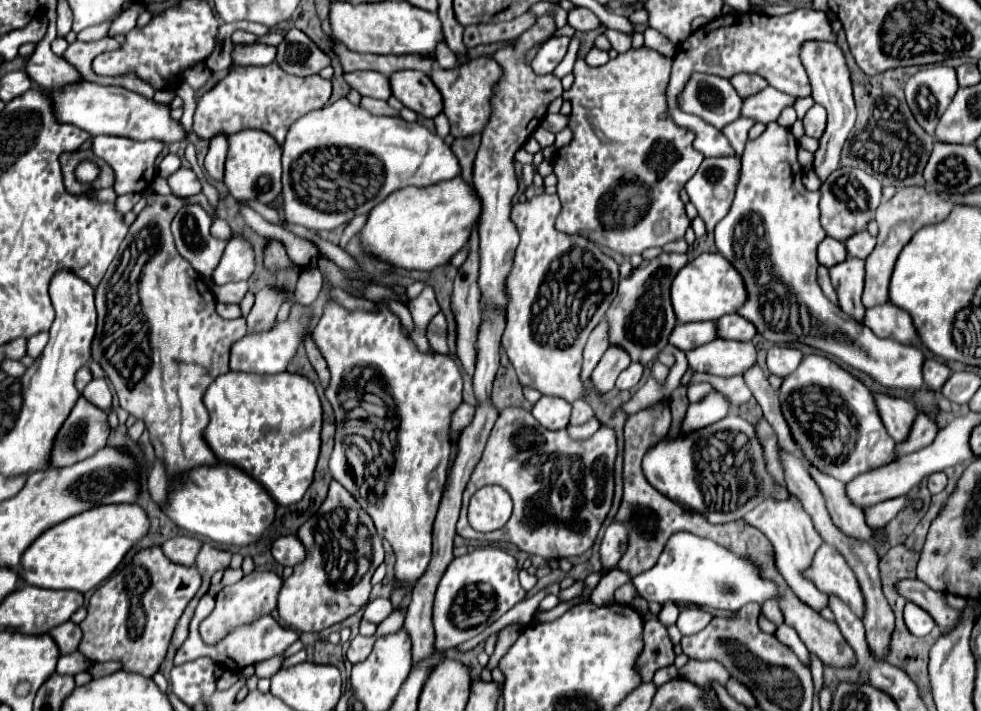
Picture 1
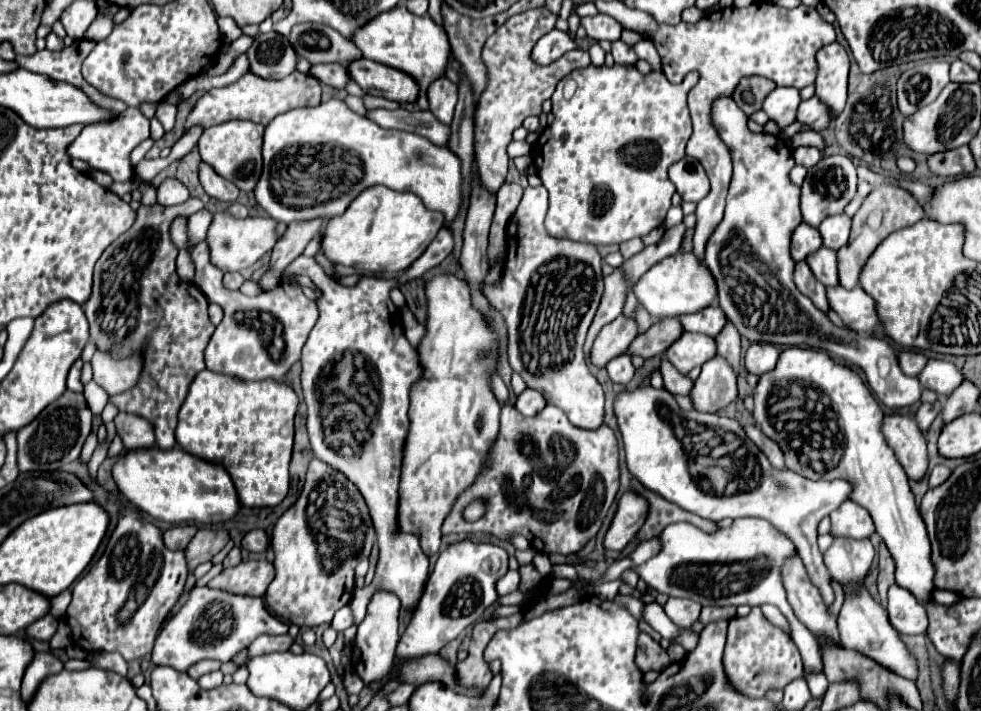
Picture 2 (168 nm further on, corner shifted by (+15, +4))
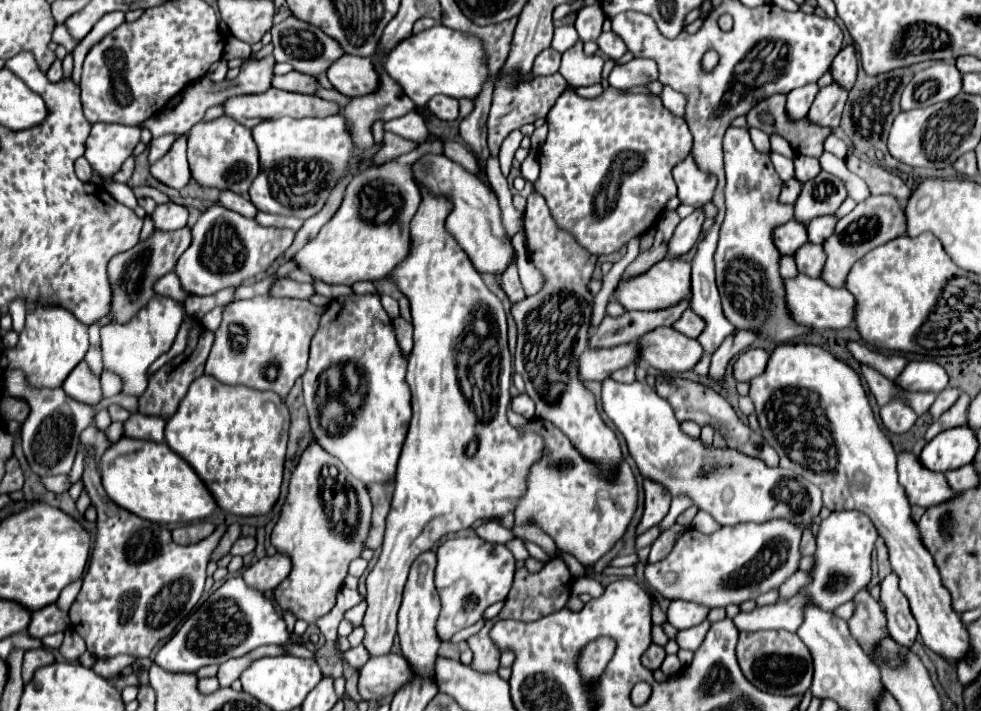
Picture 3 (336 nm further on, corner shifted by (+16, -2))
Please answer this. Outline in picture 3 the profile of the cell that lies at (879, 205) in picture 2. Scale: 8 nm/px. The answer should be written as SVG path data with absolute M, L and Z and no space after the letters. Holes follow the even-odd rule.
M868 196L864 202L860 202L848 216L840 218L836 222L834 234L824 240L824 252L826 252L826 264L822 268L822 280L832 288L842 288L846 274L850 272L852 264L860 260L866 252L878 248L880 244L886 244L906 232L906 218L900 208L900 204L894 200L894 196Z

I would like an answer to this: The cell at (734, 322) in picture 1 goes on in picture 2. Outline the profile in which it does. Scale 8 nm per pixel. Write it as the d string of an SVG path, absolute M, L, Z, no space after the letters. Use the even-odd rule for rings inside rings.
M717 304L707 306L705 310L701 310L701 314L689 314L685 318L679 318L681 326L685 328L685 332L697 332L697 334L707 334L707 336L717 336L725 324L727 318L725 314L719 310Z

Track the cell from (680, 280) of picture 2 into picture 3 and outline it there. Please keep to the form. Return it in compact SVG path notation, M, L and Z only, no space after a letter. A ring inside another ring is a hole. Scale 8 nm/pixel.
M664 258L644 274L620 282L614 290L614 298L624 306L624 310L668 308L670 304L684 300L684 296L690 296L690 264L680 258Z

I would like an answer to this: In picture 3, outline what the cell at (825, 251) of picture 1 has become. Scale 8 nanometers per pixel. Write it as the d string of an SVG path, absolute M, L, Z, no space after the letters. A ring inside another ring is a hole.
M790 220L790 222L774 228L772 240L774 240L774 244L778 242L780 254L794 254L800 246L804 246L808 242L806 226L800 224L798 220Z

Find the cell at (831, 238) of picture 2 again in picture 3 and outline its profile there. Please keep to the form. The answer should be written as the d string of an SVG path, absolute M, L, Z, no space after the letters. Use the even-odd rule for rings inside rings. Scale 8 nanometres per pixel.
M818 216L818 218L812 218L808 222L808 226L806 226L808 240L812 244L822 244L832 234L834 226L836 226L836 216Z

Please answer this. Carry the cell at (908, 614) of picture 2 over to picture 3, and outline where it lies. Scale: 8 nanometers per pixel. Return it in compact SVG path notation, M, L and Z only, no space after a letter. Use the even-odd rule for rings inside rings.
M890 572L882 580L880 600L888 616L888 628L890 628L892 638L898 644L910 648L918 638L918 624L908 608L908 598L898 588L898 576L894 572Z

